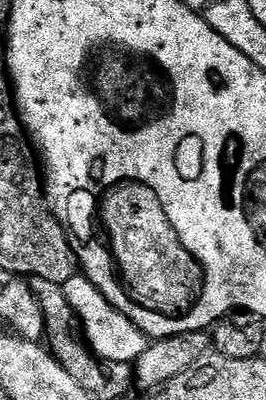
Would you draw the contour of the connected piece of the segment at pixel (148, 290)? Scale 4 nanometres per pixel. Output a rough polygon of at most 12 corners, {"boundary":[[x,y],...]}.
{"boundary":[[127,181],[101,227],[131,291],[179,323],[205,305],[203,264],[163,199]]}

